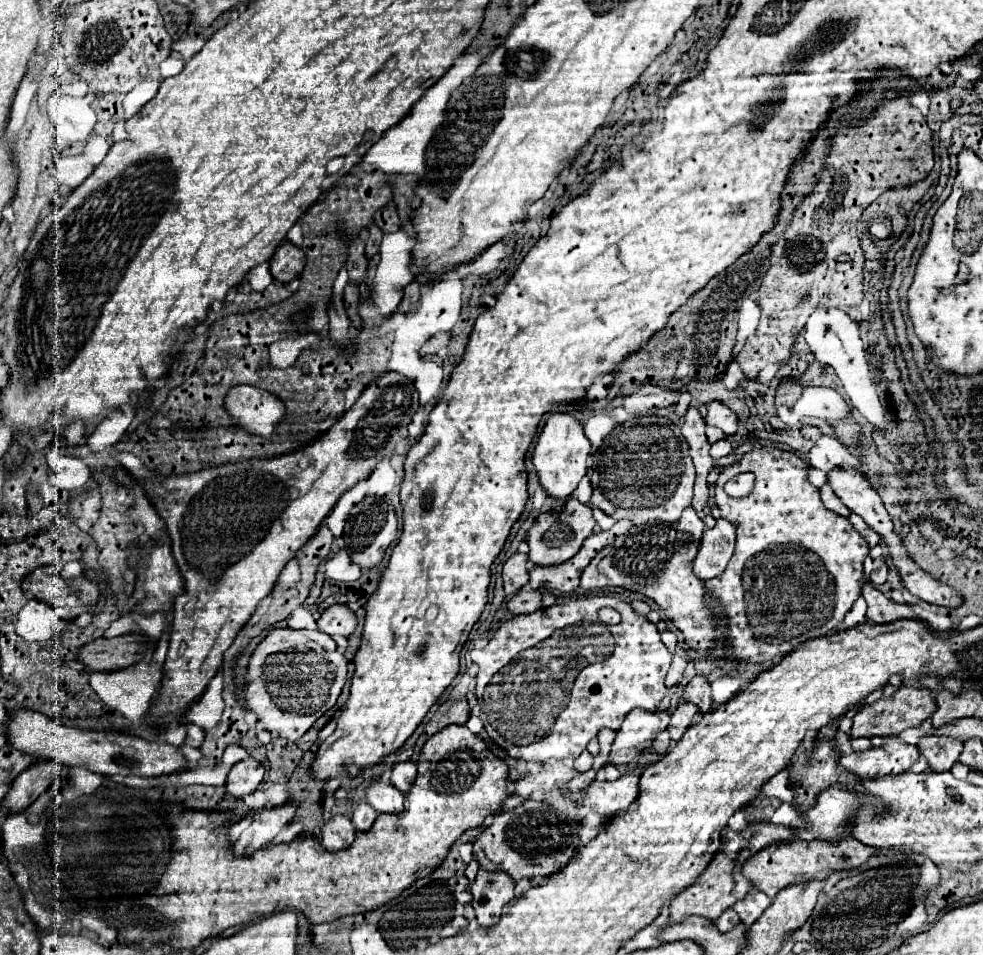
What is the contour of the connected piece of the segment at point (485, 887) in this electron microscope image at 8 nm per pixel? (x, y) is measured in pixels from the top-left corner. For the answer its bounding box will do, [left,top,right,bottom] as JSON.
[471,869,515,927]

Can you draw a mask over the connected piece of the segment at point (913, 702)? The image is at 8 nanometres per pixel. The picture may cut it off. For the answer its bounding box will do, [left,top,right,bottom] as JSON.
[851,685,935,739]

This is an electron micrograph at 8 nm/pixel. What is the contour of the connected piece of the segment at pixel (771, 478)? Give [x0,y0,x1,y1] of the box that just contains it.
[705,447,869,663]

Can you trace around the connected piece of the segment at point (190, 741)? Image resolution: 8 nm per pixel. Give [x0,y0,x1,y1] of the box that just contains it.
[183,723,205,747]

